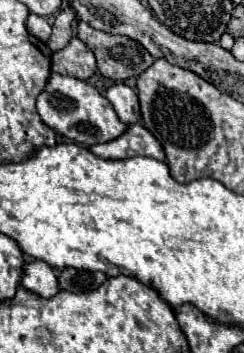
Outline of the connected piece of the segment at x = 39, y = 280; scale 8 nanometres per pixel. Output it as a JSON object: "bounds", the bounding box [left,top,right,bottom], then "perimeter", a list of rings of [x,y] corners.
{"bounds":[20,261,58,299],"perimeter":[[[44,261],[26,263],[24,269],[22,269],[20,285],[26,287],[28,291],[34,291],[34,293],[46,297],[46,299],[58,293],[56,273],[54,273],[54,269],[52,269],[48,263],[44,263]]]}

